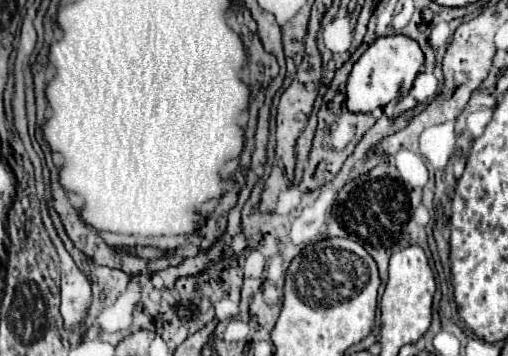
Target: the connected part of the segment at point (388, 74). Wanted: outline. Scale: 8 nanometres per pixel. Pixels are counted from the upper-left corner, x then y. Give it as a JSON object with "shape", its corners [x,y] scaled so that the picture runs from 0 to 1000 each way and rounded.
{"shape":[[[801,98],[742,104],[726,138],[699,171],[683,228],[683,301],[695,317],[730,317],[742,301],[758,301],[766,284],[781,284],[793,256],[801,261],[833,183],[833,143],[817,110]]]}

